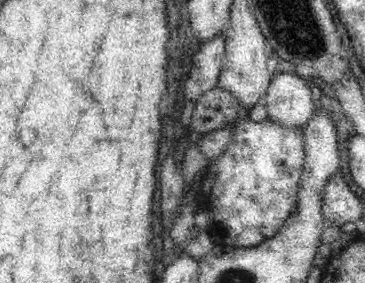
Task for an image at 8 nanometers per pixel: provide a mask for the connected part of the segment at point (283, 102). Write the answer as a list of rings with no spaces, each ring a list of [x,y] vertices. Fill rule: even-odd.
[[[276,72],[269,82],[263,103],[268,118],[282,126],[305,129],[313,111],[312,93],[300,76],[288,72]]]

